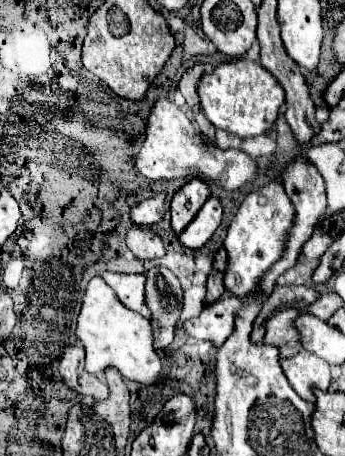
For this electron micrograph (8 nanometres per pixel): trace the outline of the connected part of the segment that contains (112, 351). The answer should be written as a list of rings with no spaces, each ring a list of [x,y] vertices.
[[[101,276],[91,278],[87,284],[75,332],[81,344],[85,346],[85,368],[91,374],[101,374],[107,366],[115,366],[121,376],[137,380],[141,384],[155,384],[159,380],[161,358],[153,350],[149,320],[121,304],[117,294],[111,290],[111,286],[105,284]]]

